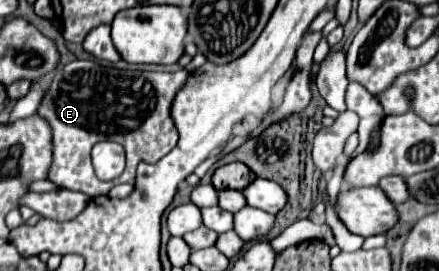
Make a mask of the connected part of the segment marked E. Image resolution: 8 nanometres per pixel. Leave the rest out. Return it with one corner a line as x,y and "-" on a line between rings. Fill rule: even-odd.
73,60
57,68
37,108
37,114
41,114
53,130
53,162
47,180
57,188
83,192
91,198
107,194
117,184
133,182
139,162
155,164
175,148
179,136
161,134
161,130
175,128
169,108
187,76
189,72
183,68
177,72
113,70
99,66
95,60
-
103,140
113,140
125,146
127,152
127,166
115,182
103,182
93,174
91,148

